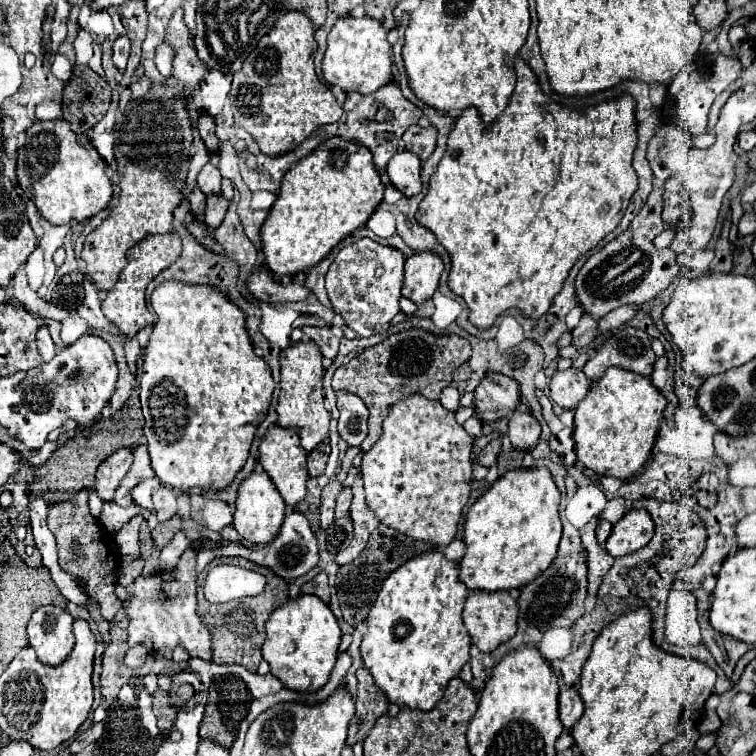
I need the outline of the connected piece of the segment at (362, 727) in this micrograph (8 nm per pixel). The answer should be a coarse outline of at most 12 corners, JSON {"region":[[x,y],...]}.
{"region":[[358,668],[356,714],[350,720],[348,746],[366,740],[388,696]]}

